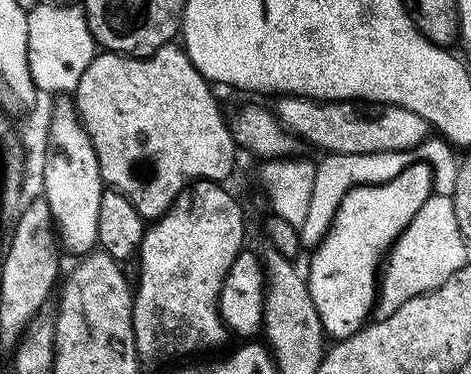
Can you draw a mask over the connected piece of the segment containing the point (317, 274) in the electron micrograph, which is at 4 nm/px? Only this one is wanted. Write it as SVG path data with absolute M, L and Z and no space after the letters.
M416 162L399 176L382 182L379 186L356 186L347 192L347 196L343 196L325 239L312 251L309 274L307 270L309 295L315 304L315 312L319 312L321 327L330 339L340 340L358 334L362 326L370 321L369 313L375 310L375 303L379 298L379 271L382 269L383 259L397 237L407 228L407 224L415 220L415 212L419 212L419 208L427 204L433 193L433 170L426 162Z

